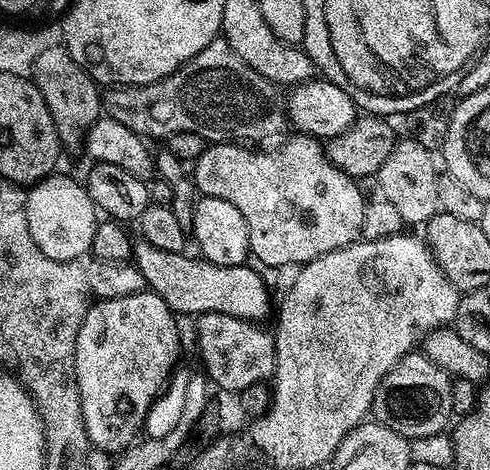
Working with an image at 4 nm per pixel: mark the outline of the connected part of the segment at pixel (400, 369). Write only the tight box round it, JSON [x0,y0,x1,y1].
[371,350,457,441]

